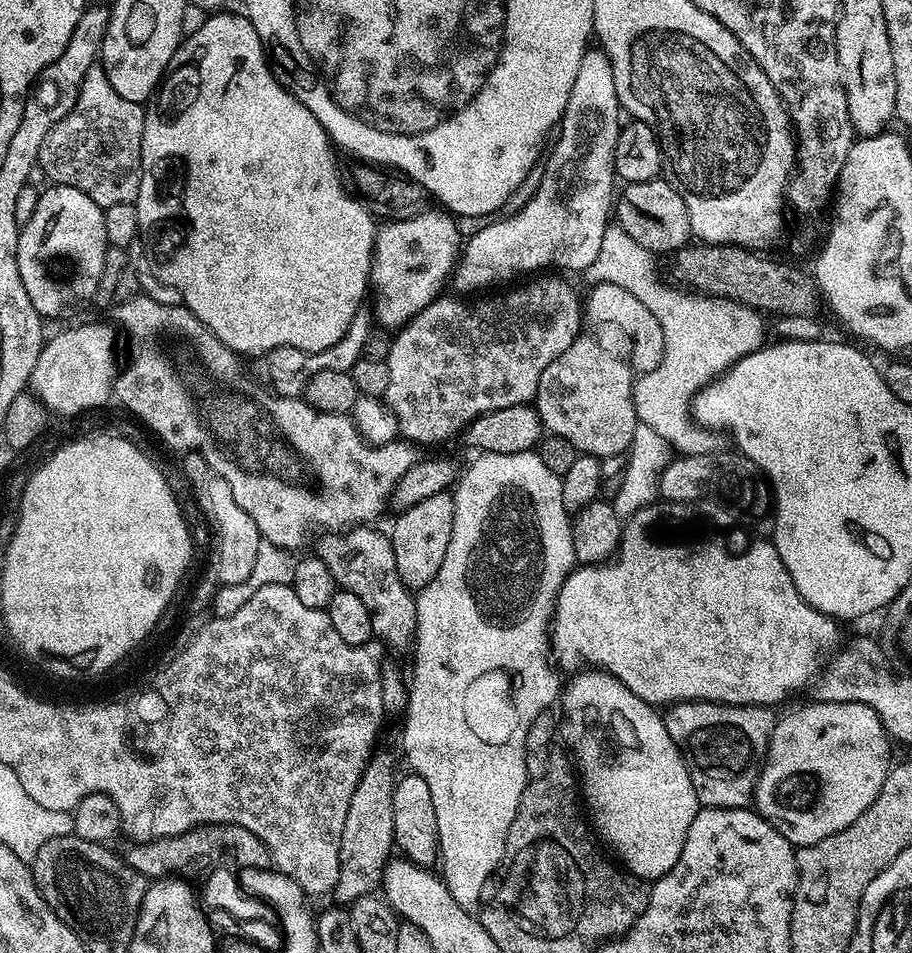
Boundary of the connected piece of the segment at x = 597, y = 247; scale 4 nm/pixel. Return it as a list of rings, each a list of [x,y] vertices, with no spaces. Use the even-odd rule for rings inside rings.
[[[590,50],[582,58],[581,64],[578,65],[578,75],[574,78],[574,87],[570,89],[570,98],[566,102],[564,117],[562,117],[558,125],[560,137],[557,138],[556,145],[553,146],[548,160],[546,156],[546,159],[543,161],[544,173],[542,174],[541,185],[538,186],[537,192],[530,198],[530,202],[526,202],[526,206],[522,206],[522,210],[518,210],[512,216],[493,219],[490,226],[478,230],[478,234],[469,236],[463,241],[460,258],[456,261],[455,269],[450,277],[451,286],[453,285],[460,292],[476,292],[472,294],[480,294],[483,293],[480,292],[483,288],[488,288],[491,284],[504,284],[507,280],[512,280],[515,276],[522,275],[523,272],[536,274],[541,270],[560,270],[556,268],[565,268],[568,272],[583,273],[592,265],[594,258],[598,258],[598,254],[602,250],[602,238],[606,234],[608,227],[610,227],[610,217],[614,212],[614,193],[618,188],[618,177],[616,175],[616,167],[614,166],[614,150],[618,146],[618,134],[622,127],[620,116],[622,117],[622,109],[620,107],[620,99],[618,98],[618,90],[614,90],[614,70],[610,70],[610,58],[606,58],[604,52]]]

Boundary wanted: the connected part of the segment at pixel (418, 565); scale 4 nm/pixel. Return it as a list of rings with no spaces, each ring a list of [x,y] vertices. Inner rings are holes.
[[[452,492],[434,494],[434,498],[422,498],[414,506],[403,509],[392,524],[390,535],[394,546],[394,562],[398,562],[398,574],[410,590],[425,588],[438,574],[442,558],[446,558],[446,546],[450,546],[450,533],[454,530],[454,502]]]

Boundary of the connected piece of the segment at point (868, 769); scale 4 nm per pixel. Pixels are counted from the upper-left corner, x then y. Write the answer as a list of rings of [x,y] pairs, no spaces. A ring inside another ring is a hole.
[[[842,702],[841,704],[804,704],[793,712],[781,715],[776,721],[776,729],[768,759],[760,771],[754,797],[755,811],[769,820],[793,846],[803,846],[822,842],[838,830],[846,830],[882,790],[890,771],[888,764],[888,744],[890,737],[884,729],[884,722],[878,713],[865,704]]]

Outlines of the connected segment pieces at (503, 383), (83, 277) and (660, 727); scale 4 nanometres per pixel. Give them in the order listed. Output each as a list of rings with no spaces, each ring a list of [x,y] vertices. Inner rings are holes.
[[[544,274],[529,279],[532,281],[525,288],[506,293],[504,300],[476,298],[473,304],[463,304],[460,300],[437,298],[393,335],[397,336],[386,353],[390,386],[386,386],[383,399],[399,419],[403,439],[417,446],[440,444],[451,436],[459,437],[468,423],[484,412],[535,401],[542,370],[582,332],[581,297],[579,300],[575,290],[556,276]]]
[[[52,184],[51,186],[45,187],[38,198],[38,206],[34,206],[34,214],[20,229],[20,241],[18,242],[18,269],[22,276],[22,283],[26,286],[26,291],[30,294],[30,300],[34,304],[34,310],[43,318],[60,316],[63,312],[68,312],[71,308],[76,308],[79,304],[86,303],[91,296],[95,297],[100,291],[100,279],[104,273],[104,259],[106,258],[109,247],[110,245],[106,238],[103,208],[96,205],[89,196],[82,194],[82,190],[74,190],[65,184]]]
[[[599,670],[586,671],[588,672],[574,679],[569,686],[567,683],[567,686],[563,689],[562,704],[564,700],[565,720],[562,720],[562,740],[564,736],[565,742],[563,741],[563,743],[570,749],[571,759],[578,769],[578,776],[582,781],[583,799],[586,801],[587,807],[588,804],[592,807],[592,816],[590,812],[591,823],[594,825],[598,836],[598,831],[600,831],[601,837],[599,836],[599,839],[601,841],[604,839],[620,855],[621,861],[619,860],[619,863],[633,876],[640,877],[641,881],[644,882],[661,880],[674,866],[674,862],[678,862],[678,854],[682,854],[682,846],[686,842],[686,830],[690,830],[690,822],[694,822],[696,817],[698,801],[694,790],[694,782],[690,778],[688,767],[678,750],[678,746],[674,746],[674,738],[670,738],[670,734],[666,730],[663,715],[653,705],[647,704],[642,698],[638,698],[638,694],[634,694],[621,680],[614,678],[610,673]]]

